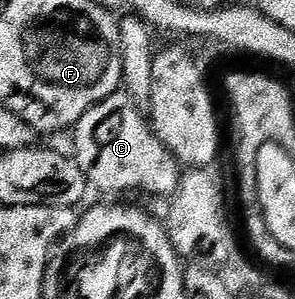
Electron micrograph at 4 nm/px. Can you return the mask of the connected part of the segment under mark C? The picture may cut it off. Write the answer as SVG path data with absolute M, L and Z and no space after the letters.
M119 92L97 102L77 126L73 127L73 134L73 161L93 189L95 186L106 194L143 190L146 194L172 196L176 192L180 177L178 159L168 153L137 106L125 93Z

